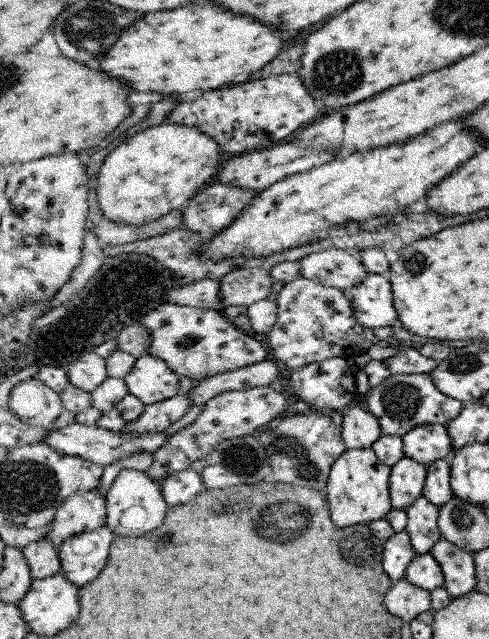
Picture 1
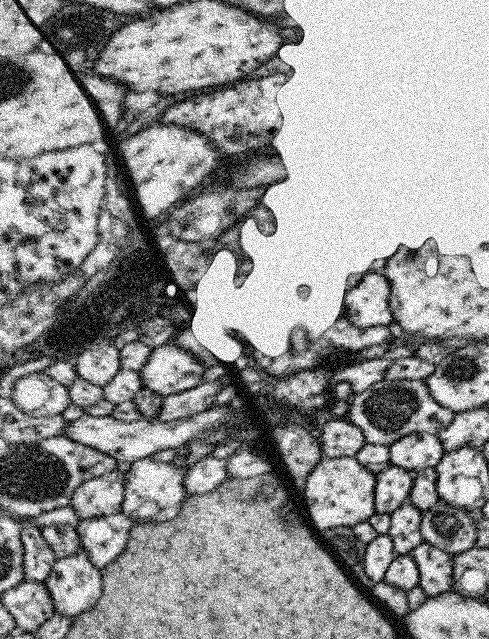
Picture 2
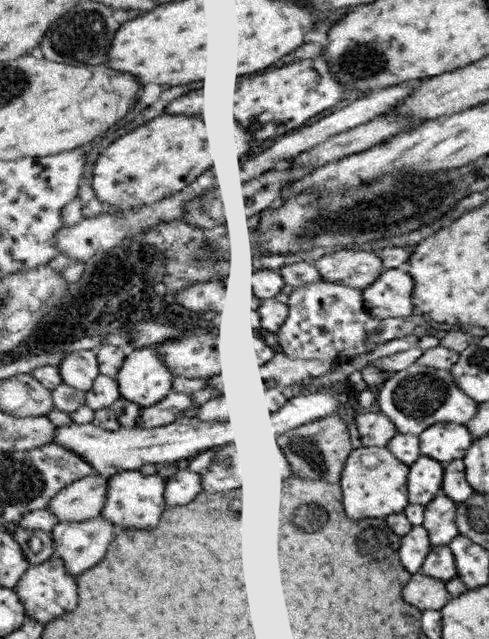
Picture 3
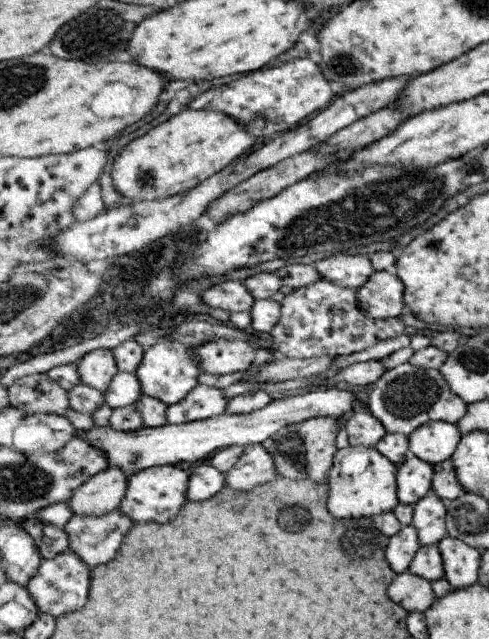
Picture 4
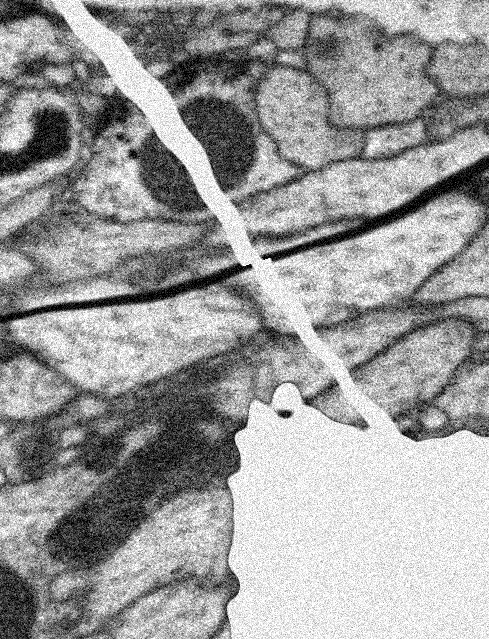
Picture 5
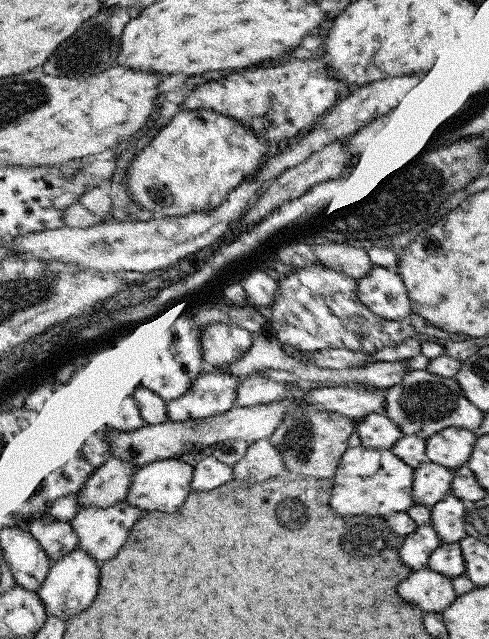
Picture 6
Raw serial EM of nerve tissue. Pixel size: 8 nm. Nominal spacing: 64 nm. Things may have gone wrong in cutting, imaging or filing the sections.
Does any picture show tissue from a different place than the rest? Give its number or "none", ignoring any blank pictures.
5

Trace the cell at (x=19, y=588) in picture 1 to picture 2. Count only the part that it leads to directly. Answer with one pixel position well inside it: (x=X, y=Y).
(x=40, y=558)

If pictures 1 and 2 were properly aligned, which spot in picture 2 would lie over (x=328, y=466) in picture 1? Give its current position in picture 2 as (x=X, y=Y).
(x=303, y=476)

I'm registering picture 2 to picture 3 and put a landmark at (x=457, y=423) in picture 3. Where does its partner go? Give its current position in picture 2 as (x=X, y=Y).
(x=432, y=432)

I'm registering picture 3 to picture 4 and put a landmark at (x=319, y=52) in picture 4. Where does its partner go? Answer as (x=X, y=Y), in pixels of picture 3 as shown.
(x=333, y=51)

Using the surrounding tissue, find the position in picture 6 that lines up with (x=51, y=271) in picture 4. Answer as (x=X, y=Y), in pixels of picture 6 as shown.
(x=46, y=271)

